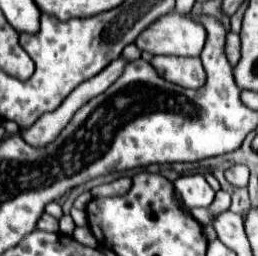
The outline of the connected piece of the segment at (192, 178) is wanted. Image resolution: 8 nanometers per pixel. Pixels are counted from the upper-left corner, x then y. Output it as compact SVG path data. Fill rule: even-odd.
M198 173L178 177L174 181L174 187L176 187L176 191L180 191L180 195L188 207L210 207L210 203L214 201L212 187Z

